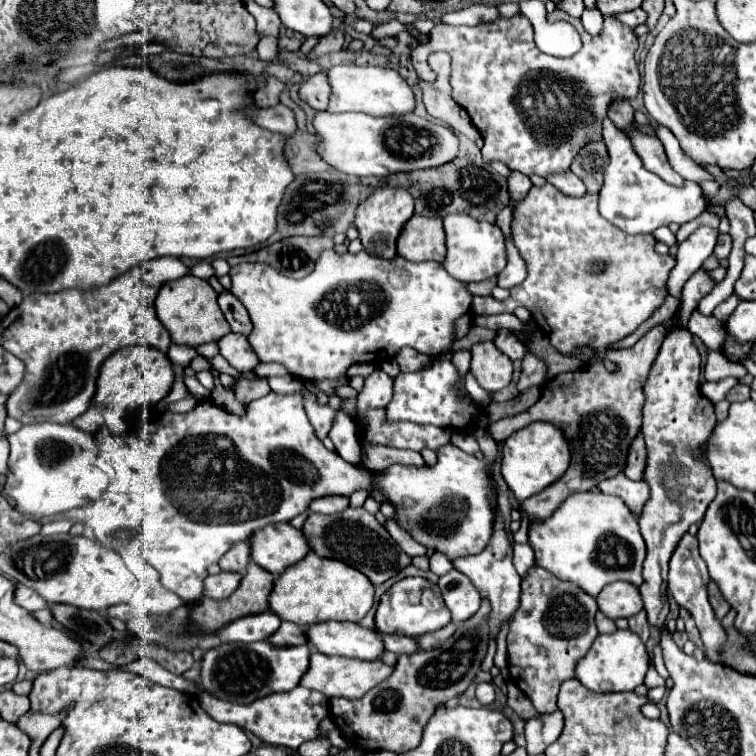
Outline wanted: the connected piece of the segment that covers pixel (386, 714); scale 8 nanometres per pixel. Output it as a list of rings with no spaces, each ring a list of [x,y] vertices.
[[[485,600],[473,618],[457,624],[457,632],[441,648],[399,656],[393,674],[369,690],[363,698],[331,698],[331,720],[347,744],[363,752],[391,750],[397,754],[417,748],[421,742],[423,726],[435,712],[435,706],[447,702],[459,692],[465,692],[477,676],[481,660],[487,652],[487,614],[489,604]]]

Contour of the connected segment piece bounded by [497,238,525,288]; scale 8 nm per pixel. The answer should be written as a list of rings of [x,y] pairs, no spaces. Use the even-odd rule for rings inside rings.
[[[505,238],[505,252],[507,252],[507,266],[499,272],[499,286],[513,288],[515,284],[525,280],[525,262],[519,256],[513,238]]]

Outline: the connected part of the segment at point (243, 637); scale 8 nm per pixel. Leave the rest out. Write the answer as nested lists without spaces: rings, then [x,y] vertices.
[[[271,610],[255,614],[255,616],[245,616],[239,618],[237,622],[227,624],[221,632],[219,638],[227,642],[257,642],[257,640],[269,640],[271,634],[281,626],[281,620],[277,614]]]

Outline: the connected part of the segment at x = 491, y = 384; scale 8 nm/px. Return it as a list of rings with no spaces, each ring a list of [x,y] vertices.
[[[479,342],[471,348],[471,374],[479,382],[481,388],[489,392],[497,392],[511,382],[513,364],[501,354],[493,342]]]

